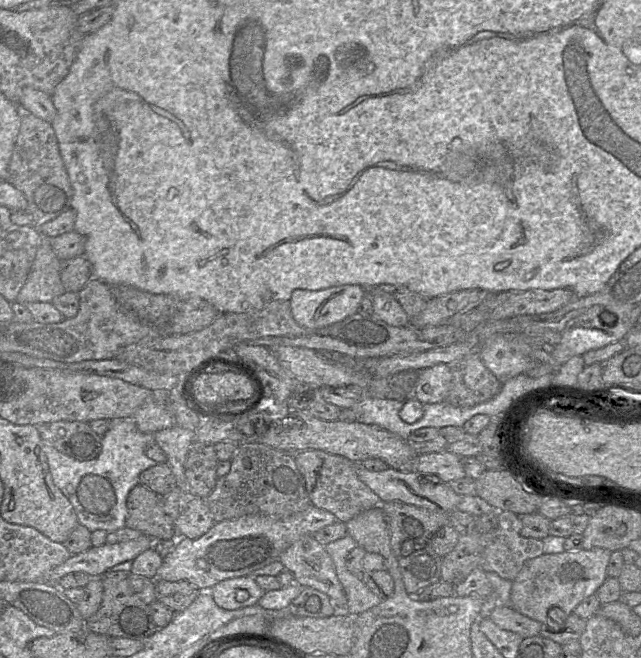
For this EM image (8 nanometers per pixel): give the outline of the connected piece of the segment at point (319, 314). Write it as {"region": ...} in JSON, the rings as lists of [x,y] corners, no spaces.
{"region":[[[340,285],[320,290],[295,289],[289,299],[294,320],[302,327],[320,329],[357,313],[363,297],[369,293],[360,285]]]}

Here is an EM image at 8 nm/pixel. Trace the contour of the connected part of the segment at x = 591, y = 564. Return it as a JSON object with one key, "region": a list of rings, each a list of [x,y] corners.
{"region":[[[606,548],[580,549],[542,554],[528,560],[513,580],[510,605],[519,613],[546,625],[552,608],[561,608],[567,615],[585,598],[596,594],[604,583],[612,551]]]}

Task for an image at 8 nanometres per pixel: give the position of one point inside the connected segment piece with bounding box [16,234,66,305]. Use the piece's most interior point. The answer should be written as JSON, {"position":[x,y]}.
{"position":[43,284]}

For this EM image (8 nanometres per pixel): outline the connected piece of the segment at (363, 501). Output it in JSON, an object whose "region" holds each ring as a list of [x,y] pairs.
{"region":[[[304,450],[293,454],[298,470],[305,479],[312,505],[334,514],[346,523],[361,512],[380,506],[382,501],[357,475],[356,463],[322,450]]]}

